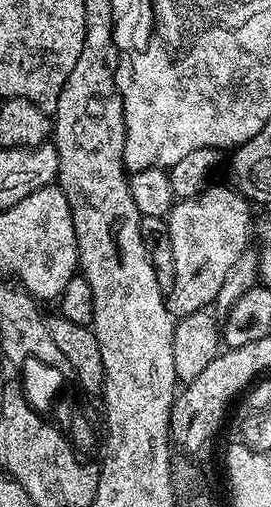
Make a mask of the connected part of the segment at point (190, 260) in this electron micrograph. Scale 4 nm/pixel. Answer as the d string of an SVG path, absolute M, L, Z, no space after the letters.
M218 183L194 197L178 200L168 212L171 259L175 263L175 271L173 287L167 293L167 304L178 318L214 304L227 271L250 244L249 208L250 202L241 192Z

